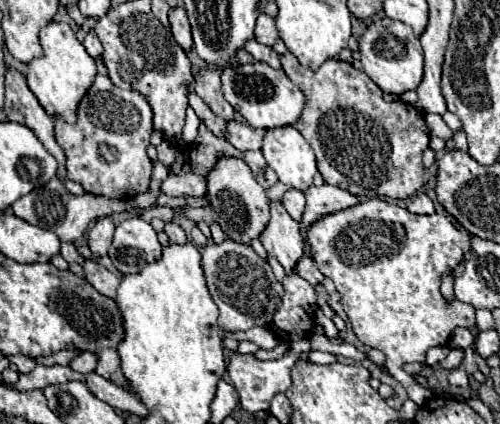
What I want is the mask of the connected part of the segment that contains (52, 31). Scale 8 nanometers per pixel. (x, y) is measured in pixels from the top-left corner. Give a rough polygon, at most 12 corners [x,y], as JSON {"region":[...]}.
{"region":[[68,23],[40,31],[26,81],[48,115],[76,121],[96,61]]}

